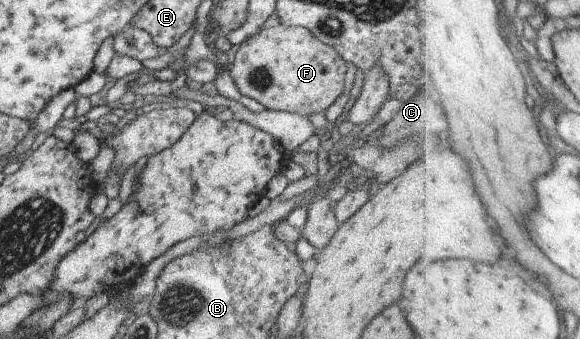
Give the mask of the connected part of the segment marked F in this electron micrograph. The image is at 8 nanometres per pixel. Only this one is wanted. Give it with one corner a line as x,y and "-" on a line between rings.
301,26
261,28
230,54
229,73
237,91
271,111
293,112
307,118
321,113
343,91
346,63
337,50
324,44

